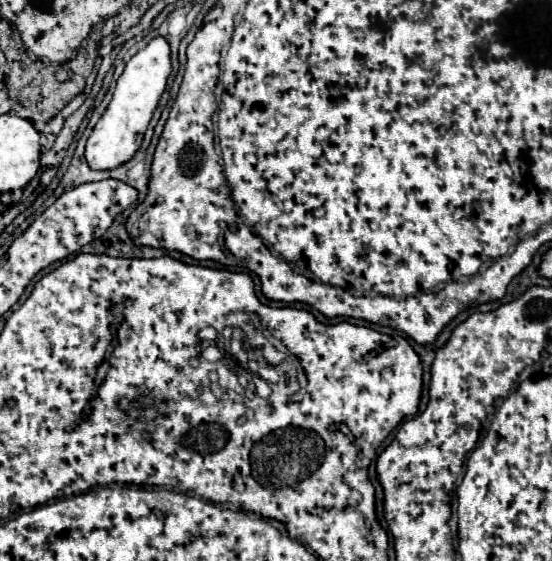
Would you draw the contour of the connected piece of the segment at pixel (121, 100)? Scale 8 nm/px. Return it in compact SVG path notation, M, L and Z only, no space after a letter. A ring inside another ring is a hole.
M159 35L151 39L143 51L137 51L137 55L131 57L131 61L125 65L123 75L117 79L113 99L107 105L99 123L95 125L91 137L87 139L85 157L91 169L115 169L135 155L135 151L141 147L143 133L151 121L159 97L165 91L169 75L171 75L169 43L165 41L165 37Z

